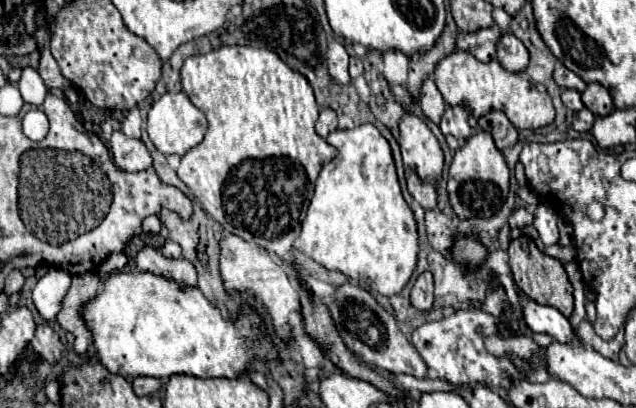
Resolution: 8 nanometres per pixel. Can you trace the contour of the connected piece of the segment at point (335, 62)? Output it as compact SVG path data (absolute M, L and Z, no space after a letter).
M331 42L327 50L327 68L337 84L349 84L349 54L339 42Z

